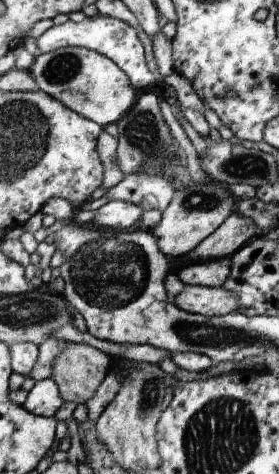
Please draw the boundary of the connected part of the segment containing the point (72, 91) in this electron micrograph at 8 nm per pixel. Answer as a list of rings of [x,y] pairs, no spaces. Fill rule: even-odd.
[[[66,47],[49,53],[36,53],[34,66],[29,72],[40,90],[103,128],[124,118],[136,103],[135,86],[125,70],[109,57],[88,48]]]

